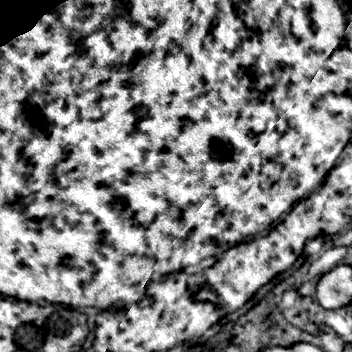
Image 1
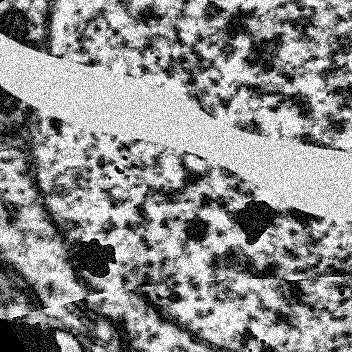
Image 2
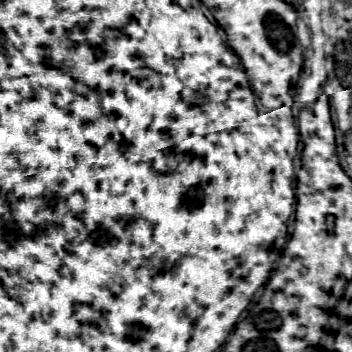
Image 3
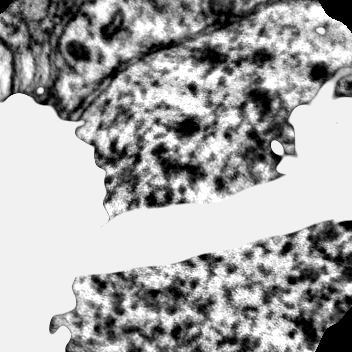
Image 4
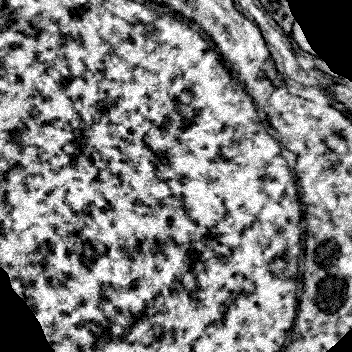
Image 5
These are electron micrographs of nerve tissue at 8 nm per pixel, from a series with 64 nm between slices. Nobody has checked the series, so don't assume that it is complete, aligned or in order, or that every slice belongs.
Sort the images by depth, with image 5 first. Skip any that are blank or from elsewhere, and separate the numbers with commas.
5, 4, 3, 2, 1

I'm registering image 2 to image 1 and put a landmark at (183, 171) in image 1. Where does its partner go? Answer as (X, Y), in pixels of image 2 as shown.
(171, 200)

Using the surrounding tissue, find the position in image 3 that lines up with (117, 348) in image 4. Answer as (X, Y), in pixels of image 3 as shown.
(106, 19)

